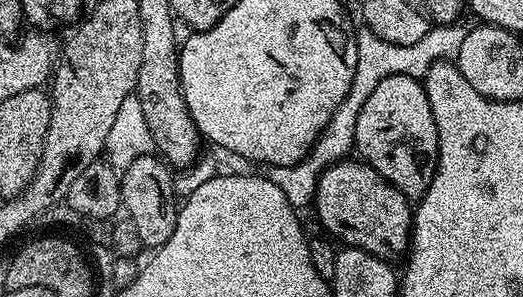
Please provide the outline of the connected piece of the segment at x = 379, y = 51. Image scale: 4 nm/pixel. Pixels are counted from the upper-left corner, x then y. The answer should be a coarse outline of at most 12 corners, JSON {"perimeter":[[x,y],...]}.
{"perimeter":[[356,30],[353,83],[314,147],[267,176],[302,209],[319,176],[354,150],[357,115],[389,75],[424,78],[440,30],[388,43]]}

